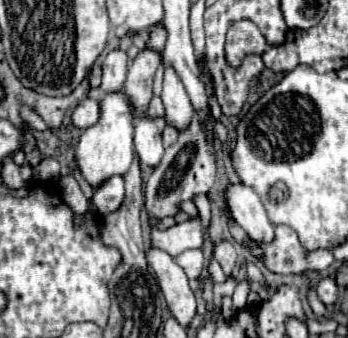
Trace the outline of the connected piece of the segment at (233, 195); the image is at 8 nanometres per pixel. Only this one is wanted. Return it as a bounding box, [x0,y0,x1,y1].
[227,184,275,244]

